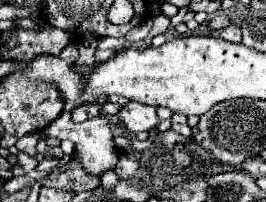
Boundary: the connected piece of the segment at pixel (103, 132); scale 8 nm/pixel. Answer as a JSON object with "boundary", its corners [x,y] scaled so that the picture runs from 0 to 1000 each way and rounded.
{"boundary":[[[229,554],[222,584],[199,594],[192,624],[177,624],[177,644],[154,653],[154,663],[192,673],[192,683],[222,683],[222,693],[267,693],[282,713],[274,782],[282,782],[282,762],[297,762],[297,802],[312,802],[312,832],[327,842],[327,861],[387,871],[395,851],[410,851],[440,822],[440,792],[455,772],[455,743],[432,723],[432,693],[425,693],[425,663],[417,663],[417,634],[410,634],[410,594],[395,574],[335,584],[327,604],[282,614],[267,594],[259,554]]]}

